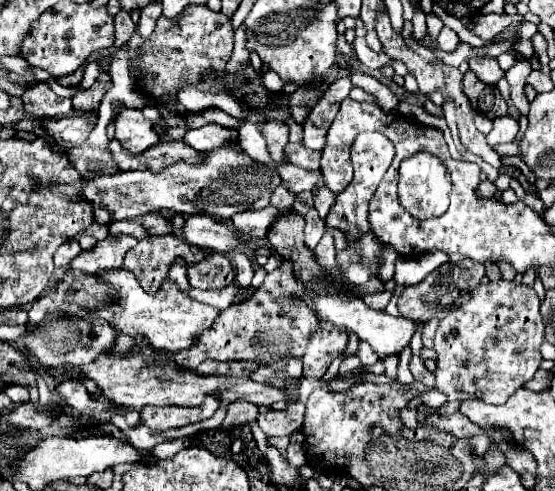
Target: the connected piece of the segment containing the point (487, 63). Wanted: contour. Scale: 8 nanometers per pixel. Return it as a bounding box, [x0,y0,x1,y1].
[468,57,504,85]

